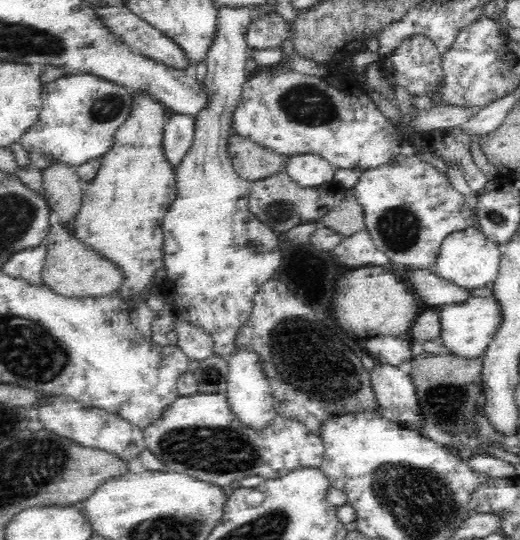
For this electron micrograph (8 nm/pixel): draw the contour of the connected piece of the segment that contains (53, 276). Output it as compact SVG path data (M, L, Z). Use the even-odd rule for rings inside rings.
M56 225L49 231L44 247L47 250L43 271L45 285L62 295L73 298L111 296L127 281L126 272L118 262L109 259L90 243L79 239L70 229Z

